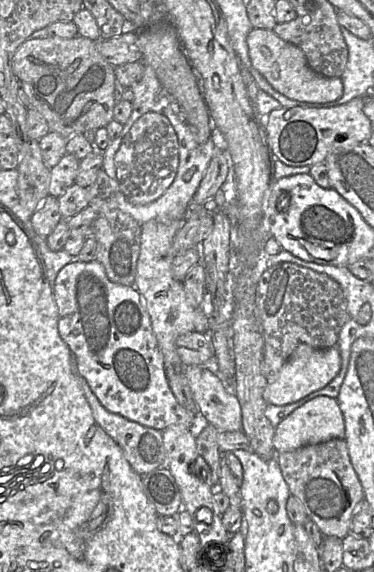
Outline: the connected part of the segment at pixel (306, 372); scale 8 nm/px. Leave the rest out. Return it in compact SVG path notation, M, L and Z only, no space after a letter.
M300 344L282 366L277 379L267 385L263 398L270 405L295 403L324 388L337 376L340 369L341 355L337 345L327 349L316 349L307 344Z

